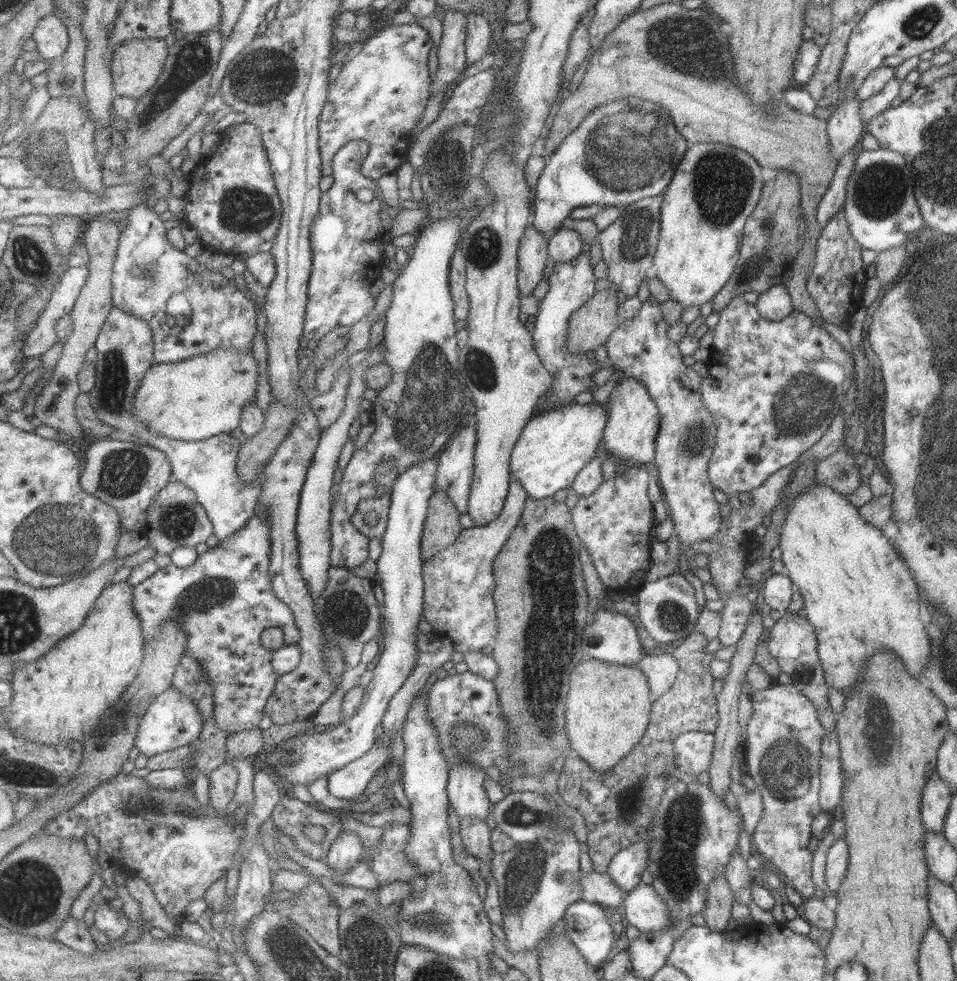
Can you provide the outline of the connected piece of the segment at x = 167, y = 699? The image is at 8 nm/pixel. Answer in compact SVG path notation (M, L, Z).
M172 687L156 698L141 724L137 747L148 758L152 758L163 752L198 742L204 730L204 715L192 695L186 695L180 689Z

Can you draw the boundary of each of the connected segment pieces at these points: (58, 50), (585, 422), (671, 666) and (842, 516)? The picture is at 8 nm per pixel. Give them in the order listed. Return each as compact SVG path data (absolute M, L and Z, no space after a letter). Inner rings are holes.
M54 13L40 22L34 38L39 51L48 60L62 57L72 46L69 24Z
M572 402L560 409L537 414L524 429L513 454L513 480L523 484L531 498L546 499L573 487L580 472L596 456L609 422L606 405Z
M665 648L650 652L639 662L640 669L649 678L650 700L652 702L664 695L677 679L679 670L678 659Z
M812 483L788 504L787 510L778 544L782 549L781 561L785 573L802 595L806 619L814 626L817 651L828 686L839 690L844 696L848 695L862 675L862 666L876 651L884 648L894 650L906 665L906 671L923 680L924 665L928 663L932 651L931 638L918 612L923 597L904 561L888 538L883 536L882 530L863 520L859 508L854 507L846 495L822 483Z

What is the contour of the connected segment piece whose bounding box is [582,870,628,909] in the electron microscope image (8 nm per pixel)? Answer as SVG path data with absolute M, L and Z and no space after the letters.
M593 870L585 873L582 884L586 890L585 894L591 895L596 903L605 905L607 908L613 909L615 906L624 904L628 897L628 892L620 890L607 872L602 874Z

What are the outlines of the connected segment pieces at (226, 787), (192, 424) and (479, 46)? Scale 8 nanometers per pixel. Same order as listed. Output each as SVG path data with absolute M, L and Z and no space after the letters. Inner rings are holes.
M226 762L210 774L210 803L226 814L230 804L237 800L238 787L240 787L240 772L232 763Z
M218 349L182 362L156 363L148 370L138 396L134 400L134 415L150 429L178 440L202 441L241 428L244 410L259 400L260 363L254 350Z
M476 12L467 14L469 19L469 48L468 59L469 67L476 62L480 62L484 56L493 54L490 50L492 44L492 34L494 34L494 25L491 24L487 14L477 14Z

